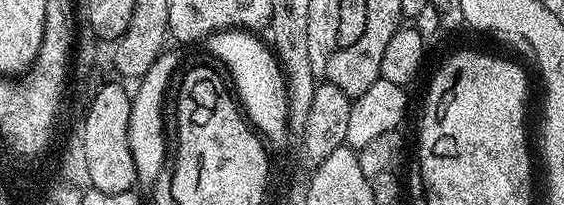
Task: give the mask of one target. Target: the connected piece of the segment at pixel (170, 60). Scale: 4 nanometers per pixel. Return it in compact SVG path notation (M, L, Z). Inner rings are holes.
M171 49L164 50L153 65L138 80L139 88L134 88L129 113L129 153L133 153L133 165L137 165L137 184L140 188L154 188L157 177L169 163L169 143L163 132L163 98L171 83L171 74L179 67L179 55Z

